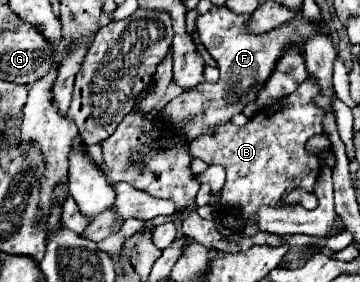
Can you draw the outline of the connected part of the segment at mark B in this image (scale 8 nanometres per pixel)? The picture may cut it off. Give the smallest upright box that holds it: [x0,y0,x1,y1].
[190,79,324,235]

